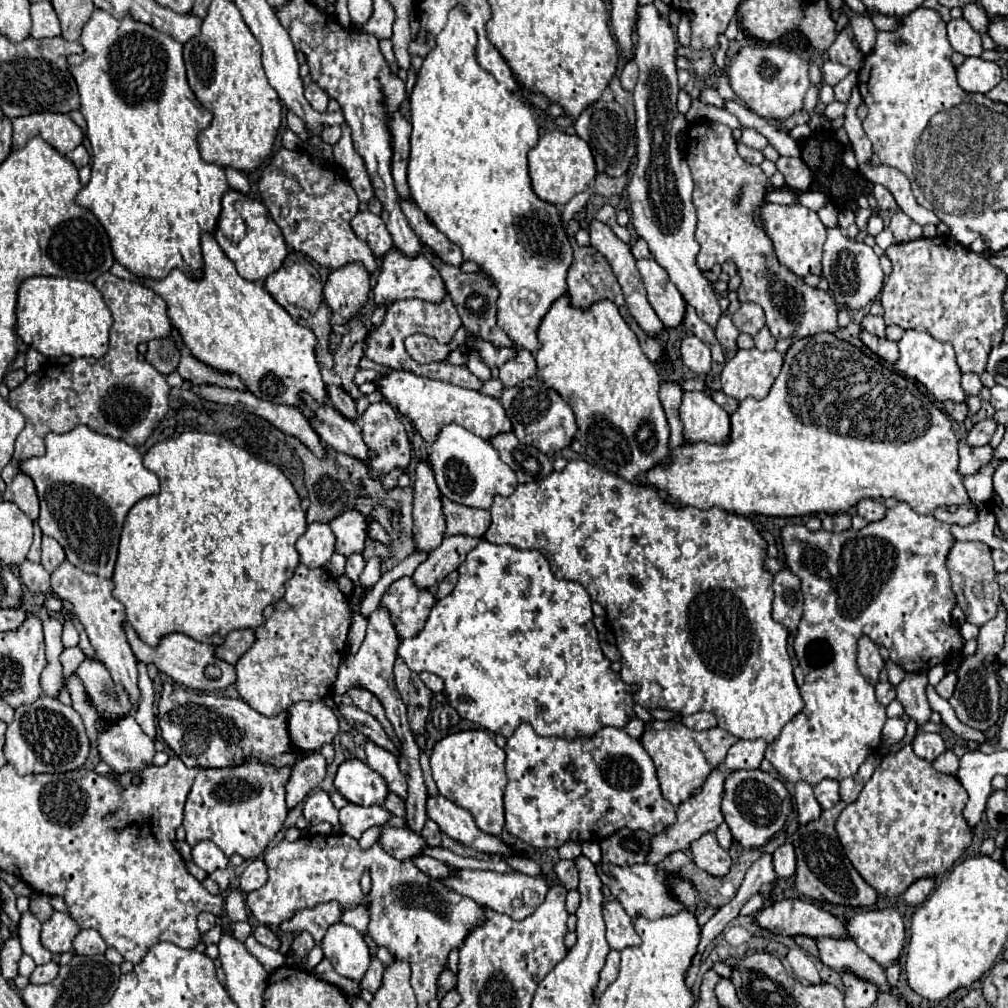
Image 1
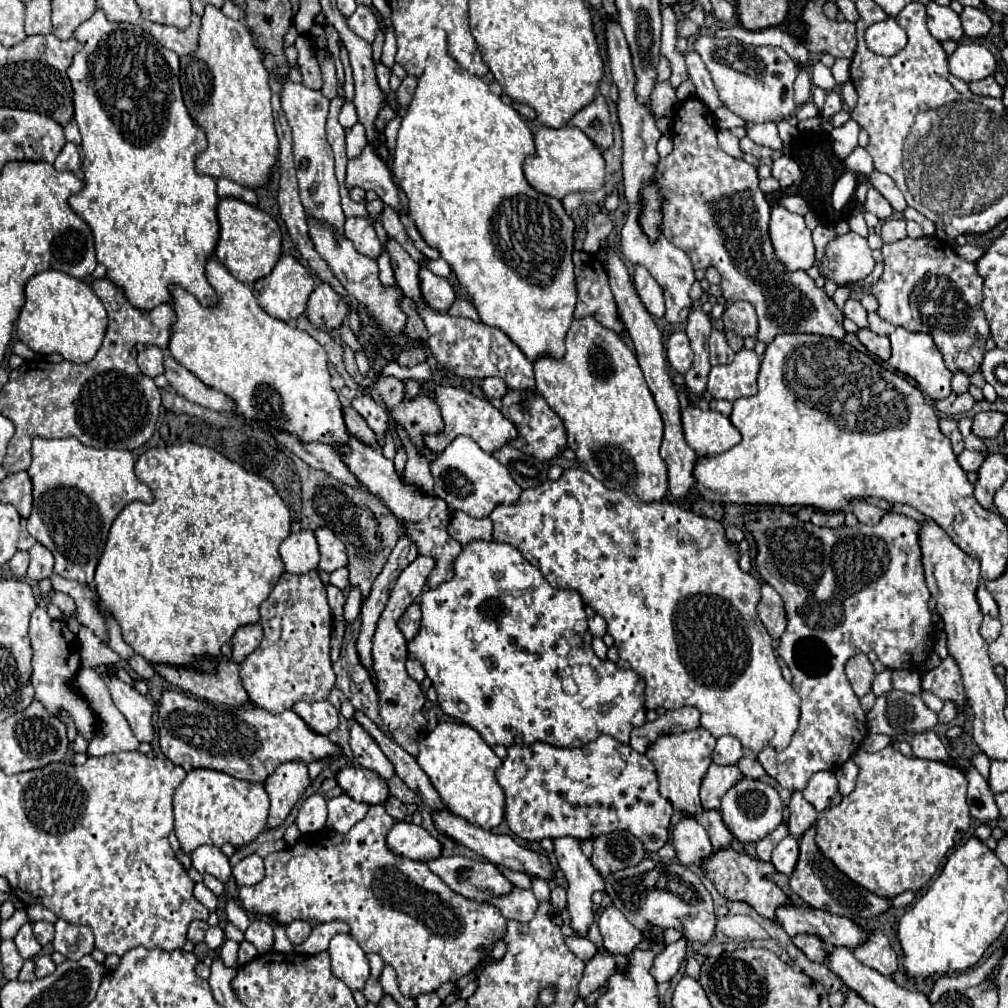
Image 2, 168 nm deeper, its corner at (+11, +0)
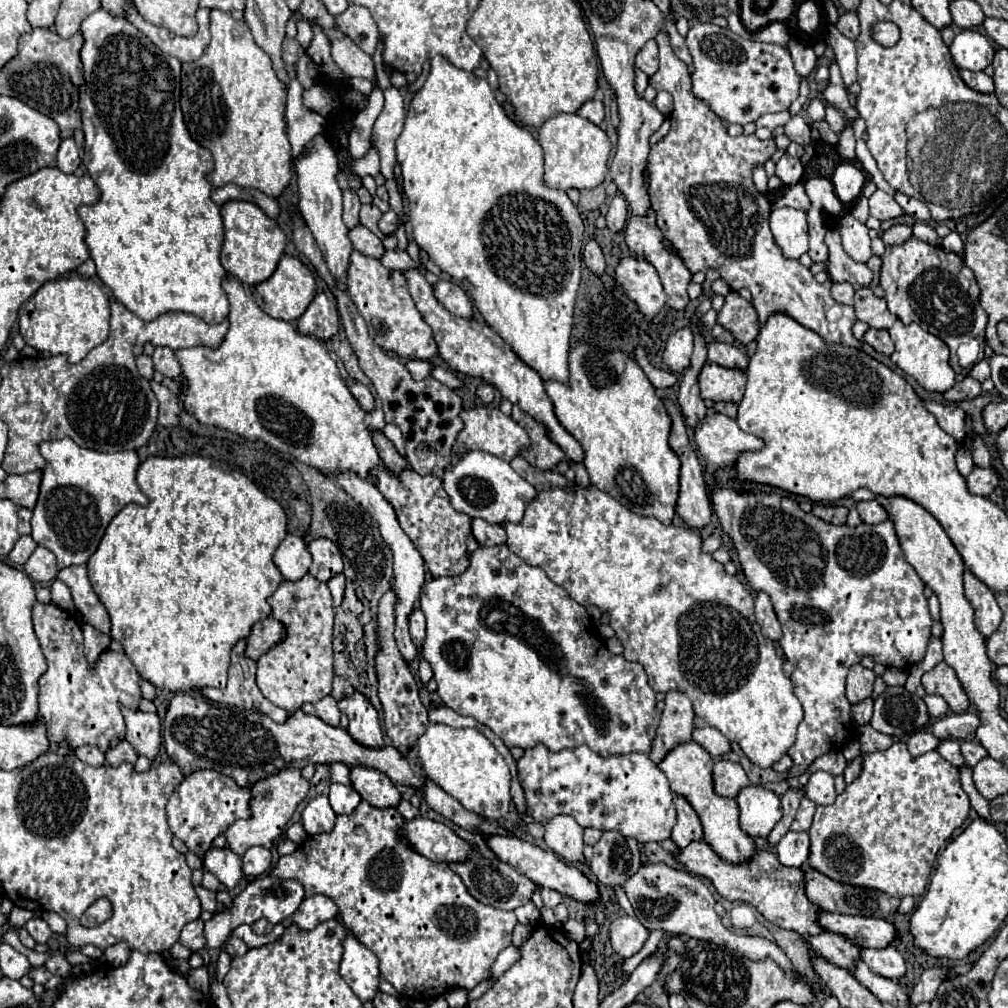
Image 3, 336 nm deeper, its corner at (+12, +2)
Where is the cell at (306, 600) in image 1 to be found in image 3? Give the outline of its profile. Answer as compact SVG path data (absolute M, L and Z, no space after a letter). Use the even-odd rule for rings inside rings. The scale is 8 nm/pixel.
M306 575L300 581L282 581L268 603L272 605L274 619L288 627L288 635L258 659L256 683L266 699L294 713L302 703L316 703L332 691L332 595L326 583Z

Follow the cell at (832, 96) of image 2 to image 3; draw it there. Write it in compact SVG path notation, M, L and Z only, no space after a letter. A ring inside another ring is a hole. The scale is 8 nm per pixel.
M826 105L826 123L830 125L830 129L834 131L834 133L842 133L844 131L844 127L846 127L846 119L844 119L844 115L836 109L836 107L832 107L832 105Z

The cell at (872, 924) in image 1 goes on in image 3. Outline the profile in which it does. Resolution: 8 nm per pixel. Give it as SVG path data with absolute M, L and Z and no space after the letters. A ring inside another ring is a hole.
M892 945L884 949L862 949L862 961L872 969L872 973L892 981L898 981L906 973L904 959Z

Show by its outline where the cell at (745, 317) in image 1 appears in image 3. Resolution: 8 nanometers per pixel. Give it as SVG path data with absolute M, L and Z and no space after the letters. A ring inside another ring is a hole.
M730 291L726 295L724 307L718 311L718 323L728 329L742 345L754 341L760 333L760 323L754 305L742 299L736 291Z

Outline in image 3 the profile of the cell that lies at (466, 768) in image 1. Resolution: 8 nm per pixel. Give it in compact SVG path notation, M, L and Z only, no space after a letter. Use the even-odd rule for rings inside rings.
M430 725L418 739L418 759L428 777L446 793L458 799L468 811L490 821L498 821L510 807L510 769L494 745L478 729L454 729L448 725Z

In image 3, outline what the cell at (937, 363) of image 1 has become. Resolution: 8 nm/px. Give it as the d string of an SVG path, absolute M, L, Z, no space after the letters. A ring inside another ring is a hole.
M900 319L890 327L890 337L896 343L896 351L890 355L890 359L910 377L918 381L920 387L926 391L936 391L936 393L946 393L950 387L954 387L954 371L948 365L948 347L942 339L934 337L932 333L924 331L920 325L910 323L904 325Z

